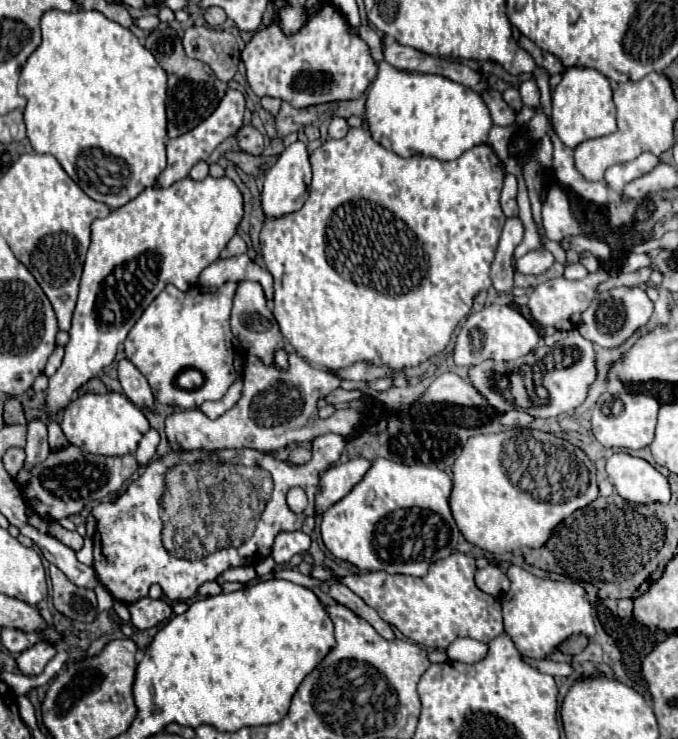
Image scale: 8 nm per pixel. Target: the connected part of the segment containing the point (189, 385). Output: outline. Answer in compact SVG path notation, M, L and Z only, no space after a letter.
M189 368L189 370L183 370L179 376L177 376L177 384L185 390L197 390L203 386L203 374L195 368Z

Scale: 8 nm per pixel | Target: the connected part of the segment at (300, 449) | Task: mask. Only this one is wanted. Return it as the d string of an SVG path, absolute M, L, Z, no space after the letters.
M295 446L289 454L289 462L293 464L307 464L311 460L311 450L305 446Z

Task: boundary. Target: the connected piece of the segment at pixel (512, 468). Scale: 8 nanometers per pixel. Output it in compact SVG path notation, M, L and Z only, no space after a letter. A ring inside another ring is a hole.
M513 428L497 436L473 436L453 464L453 492L449 500L453 518L467 542L491 554L539 548L551 538L563 518L599 496L595 480L589 480L583 494L577 492L577 470L595 468L581 448L547 432ZM565 490L571 490L575 498L563 498Z

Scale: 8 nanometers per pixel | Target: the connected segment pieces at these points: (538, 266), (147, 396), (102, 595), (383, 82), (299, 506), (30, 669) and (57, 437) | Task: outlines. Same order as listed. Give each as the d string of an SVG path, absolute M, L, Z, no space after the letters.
M533 250L527 252L525 256L521 256L519 260L515 260L515 270L521 274L531 274L531 276L539 276L543 274L551 264L555 262L553 254L547 250Z
M121 360L117 372L119 372L119 382L123 386L125 396L135 406L139 406L143 410L153 410L155 408L155 396L151 392L151 386L143 378L143 374L129 360Z
M97 586L95 588L95 594L99 598L99 606L97 606L97 612L103 612L103 610L111 610L113 608L113 596L105 590L105 586Z
M373 52L377 78L367 96L367 122L373 138L399 156L433 156L455 160L473 146L485 144L493 126L487 104L475 90L437 74L409 74L389 66L381 54Z
M291 488L289 494L287 494L287 500L289 500L293 512L297 512L297 514L301 514L305 510L305 506L307 506L307 496L305 496L305 492L301 488Z
M39 640L33 648L21 652L17 658L17 668L25 676L39 676L45 668L45 664L55 656L55 646Z
M49 422L49 446L51 450L61 450L63 446L67 446L67 438L61 432L61 426L57 422Z

